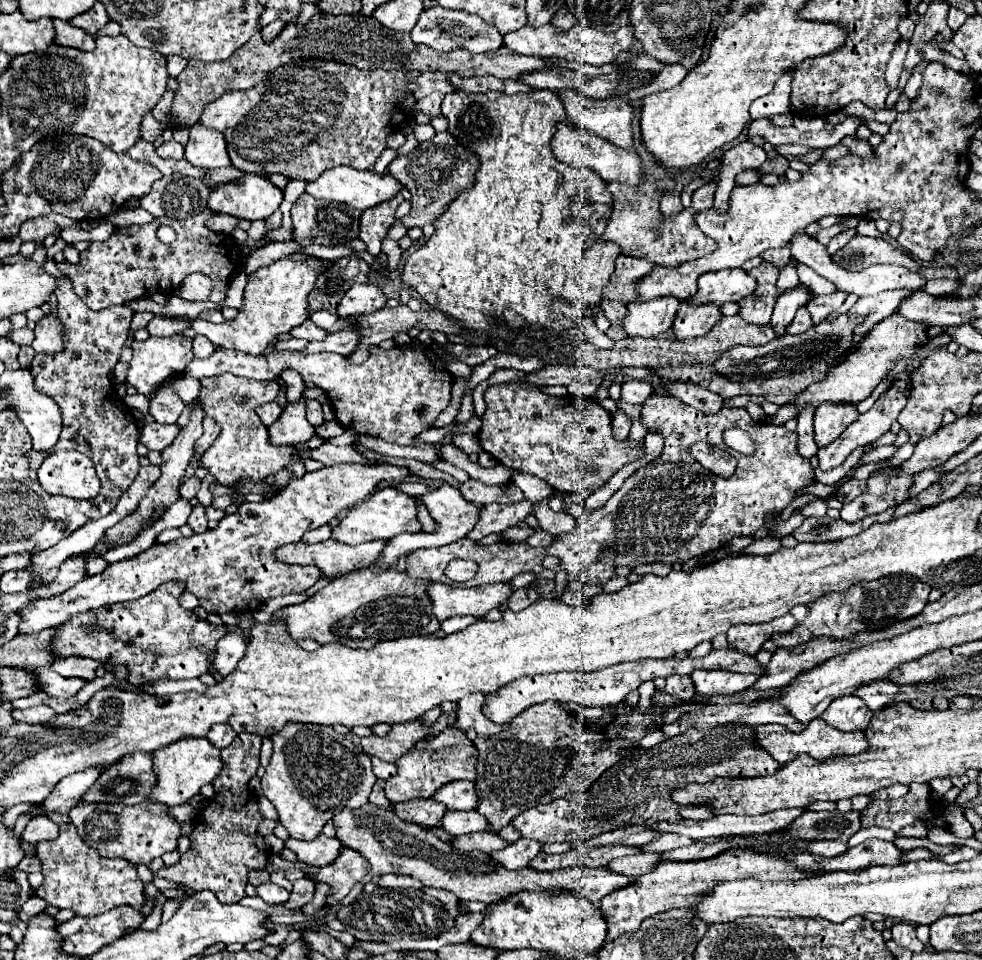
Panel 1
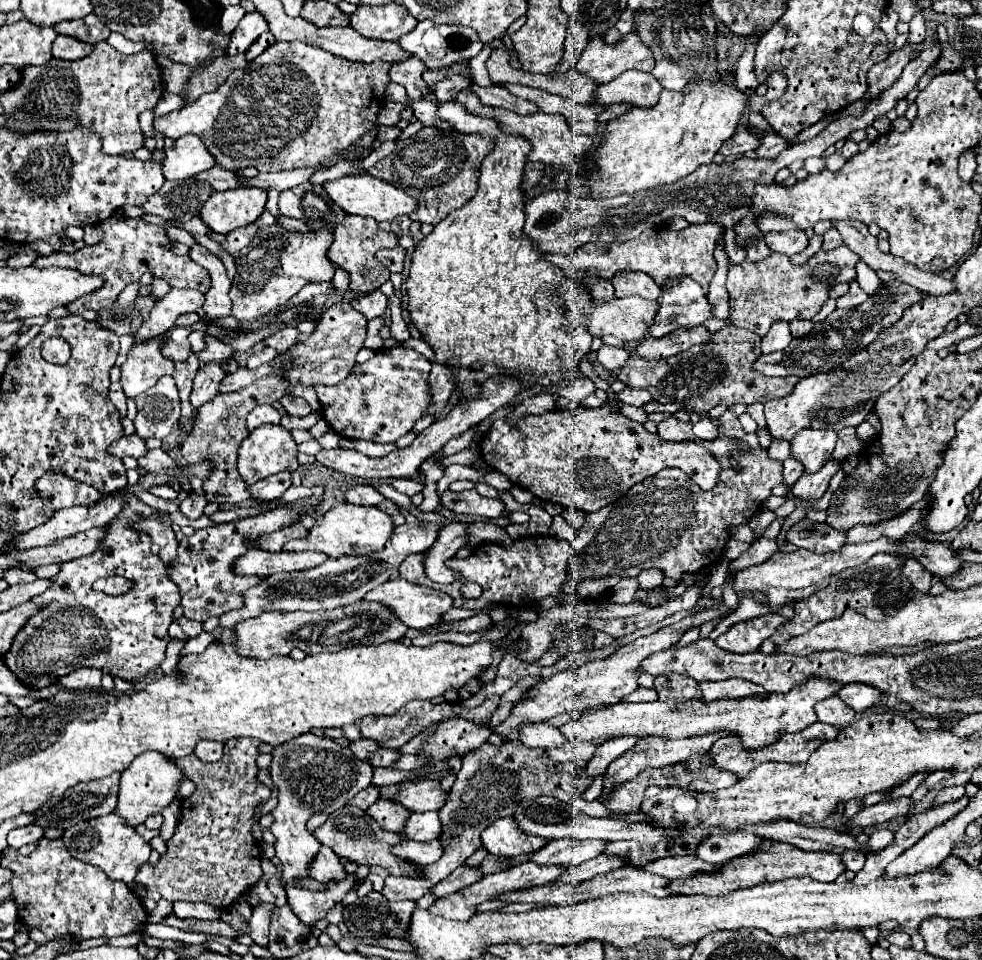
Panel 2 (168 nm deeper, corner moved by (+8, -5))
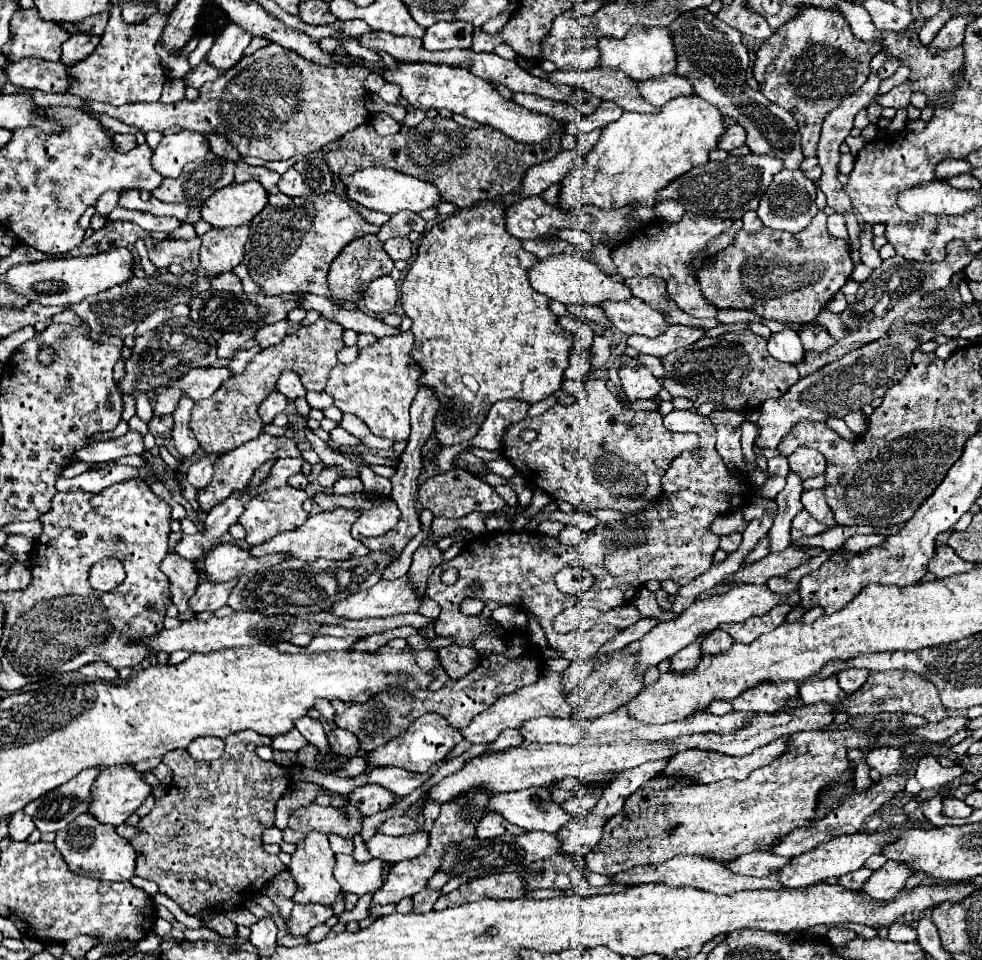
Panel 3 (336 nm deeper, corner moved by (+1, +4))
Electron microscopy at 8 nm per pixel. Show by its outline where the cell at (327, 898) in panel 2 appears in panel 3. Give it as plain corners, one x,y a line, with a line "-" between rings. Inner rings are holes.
295,904
291,912
291,920
287,922
287,930
293,936
305,936
313,926
325,922
333,916
331,906
323,904

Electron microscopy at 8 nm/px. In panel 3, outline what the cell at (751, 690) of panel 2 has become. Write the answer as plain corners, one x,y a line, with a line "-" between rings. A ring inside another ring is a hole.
791,680
785,682
761,682
753,688
747,688
741,692
737,698
727,700
733,710
751,710
751,712
779,712
783,710
783,704
791,698
797,696
799,686

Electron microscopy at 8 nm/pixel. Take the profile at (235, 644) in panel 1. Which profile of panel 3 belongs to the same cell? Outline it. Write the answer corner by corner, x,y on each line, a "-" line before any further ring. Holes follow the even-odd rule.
379,550
369,552
363,558
351,558
351,560
317,558
313,562
305,562
299,558
289,558
277,566
243,574
235,590
231,592
227,604
233,610
255,610
261,608
261,604
265,604
267,614
289,612
293,616
305,616
311,612
329,610
331,604
345,600
355,592
375,586
393,560
395,558
391,556
391,552
379,552

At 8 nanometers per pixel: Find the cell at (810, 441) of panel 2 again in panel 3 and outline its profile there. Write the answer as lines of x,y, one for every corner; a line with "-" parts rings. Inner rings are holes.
797,448
789,456
789,468
805,480
805,478
811,478
811,476
825,472
827,462
825,462
825,456
821,452
815,452
811,448

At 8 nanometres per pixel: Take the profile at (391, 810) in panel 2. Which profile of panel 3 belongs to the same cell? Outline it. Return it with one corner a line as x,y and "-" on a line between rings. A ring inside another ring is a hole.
365,784
365,786
355,788
351,792
349,802
353,806
357,806
365,816
371,816
371,814
377,814
377,812
393,808
395,796
385,788
379,788
379,786
373,786
373,784

